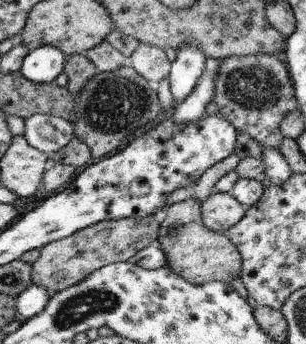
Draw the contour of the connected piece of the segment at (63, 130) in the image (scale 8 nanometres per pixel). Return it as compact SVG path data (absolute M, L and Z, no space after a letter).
M34 114L22 123L22 137L26 139L26 143L47 155L62 149L74 136L69 121L50 114Z

